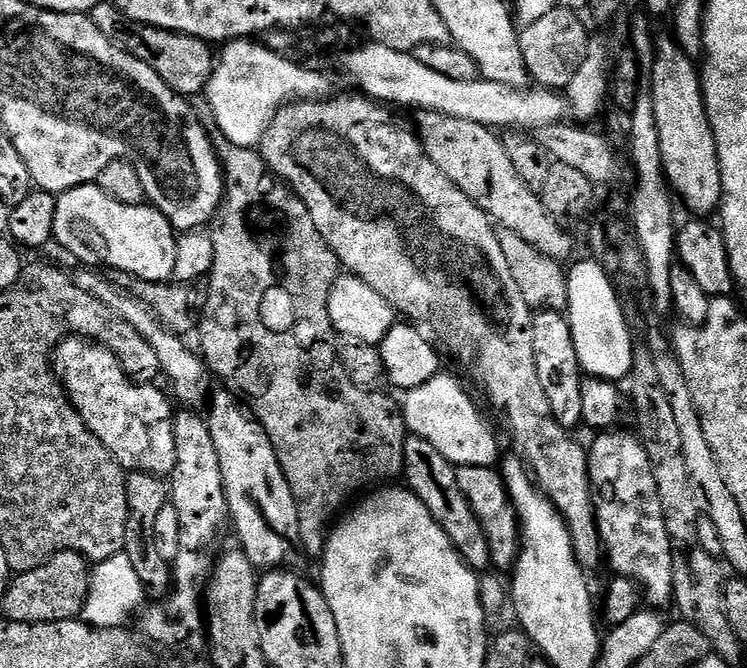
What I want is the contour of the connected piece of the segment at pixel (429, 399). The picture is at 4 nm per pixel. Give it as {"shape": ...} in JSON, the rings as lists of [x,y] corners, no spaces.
{"shape":[[[435,376],[430,378],[430,382],[403,393],[402,411],[404,425],[408,427],[409,433],[430,442],[430,446],[434,446],[434,450],[438,450],[438,454],[442,454],[442,458],[446,458],[451,464],[460,468],[491,468],[497,463],[496,459],[501,459],[495,430],[488,425],[487,418],[472,401],[471,394],[452,376]]]}

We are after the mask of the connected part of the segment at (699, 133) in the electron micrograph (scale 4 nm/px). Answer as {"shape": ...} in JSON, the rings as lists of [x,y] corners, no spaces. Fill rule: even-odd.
{"shape":[[[657,39],[656,61],[652,93],[654,94],[654,118],[658,121],[658,146],[662,150],[664,177],[671,191],[689,208],[696,218],[708,218],[719,209],[722,190],[722,174],[718,162],[718,146],[714,142],[714,130],[704,105],[702,76],[697,65],[676,45],[675,39]]]}

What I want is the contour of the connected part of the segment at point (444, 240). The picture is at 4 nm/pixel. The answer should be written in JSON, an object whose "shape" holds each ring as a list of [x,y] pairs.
{"shape":[[[363,94],[355,95],[340,96],[337,100],[317,98],[314,100],[297,100],[294,104],[285,104],[278,110],[278,114],[270,122],[270,126],[262,138],[258,149],[260,155],[268,163],[269,169],[279,176],[310,210],[310,218],[314,218],[314,226],[318,226],[318,234],[322,234],[322,238],[326,238],[330,250],[334,250],[334,254],[340,259],[341,265],[351,275],[358,277],[362,282],[366,282],[366,286],[378,290],[378,294],[382,294],[382,298],[386,298],[386,302],[390,302],[390,306],[396,309],[401,317],[412,322],[428,319],[437,320],[444,327],[445,332],[449,334],[449,342],[456,347],[457,354],[472,363],[472,368],[476,371],[477,378],[484,383],[484,388],[488,391],[493,406],[504,411],[504,416],[508,419],[508,428],[512,431],[512,440],[516,443],[515,455],[524,461],[536,487],[545,496],[549,496],[552,499],[552,505],[560,511],[561,518],[564,519],[570,530],[570,538],[578,562],[586,570],[598,567],[599,564],[602,564],[602,549],[598,526],[596,525],[596,507],[592,501],[588,454],[585,445],[580,445],[572,437],[575,435],[569,429],[563,428],[554,418],[554,410],[550,410],[550,402],[546,398],[546,393],[542,390],[542,381],[538,378],[538,366],[534,366],[534,322],[532,321],[534,309],[526,306],[526,298],[522,298],[518,286],[514,283],[514,274],[510,274],[510,266],[502,255],[502,246],[498,246],[493,221],[454,182],[450,182],[450,178],[446,178],[446,174],[442,174],[442,170],[438,170],[438,166],[434,166],[434,162],[430,162],[426,150],[420,144],[419,135],[415,131],[407,132],[402,125],[396,124],[395,118],[388,113],[391,111],[383,103]]]}

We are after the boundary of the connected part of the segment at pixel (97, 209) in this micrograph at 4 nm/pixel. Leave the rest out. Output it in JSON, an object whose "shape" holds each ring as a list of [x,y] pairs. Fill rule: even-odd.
{"shape":[[[93,182],[91,184],[83,184],[77,188],[71,188],[65,192],[59,193],[56,196],[56,213],[54,214],[54,240],[58,245],[61,244],[70,255],[76,260],[81,260],[81,265],[92,266],[92,264],[97,260],[100,264],[105,264],[108,268],[117,268],[117,273],[127,274],[138,280],[149,280],[155,284],[161,282],[168,282],[172,280],[172,271],[174,270],[174,254],[176,253],[176,238],[177,231],[172,227],[169,222],[168,217],[163,216],[160,212],[159,207],[153,206],[151,203],[145,202],[142,204],[123,204],[118,202],[118,198],[110,198],[110,194],[106,194],[106,190],[102,190],[99,183]]]}

